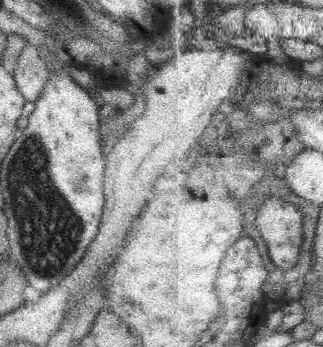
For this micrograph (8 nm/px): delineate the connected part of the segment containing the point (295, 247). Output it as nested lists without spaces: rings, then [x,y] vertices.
[[[273,196],[263,202],[253,223],[255,228],[259,226],[258,232],[263,232],[275,266],[287,271],[295,268],[303,246],[301,210],[295,204],[285,202],[285,198]]]

